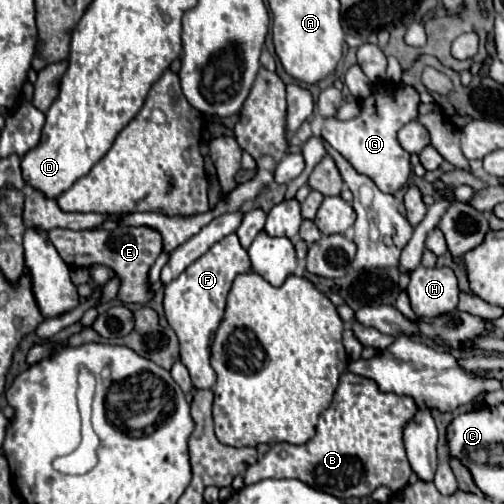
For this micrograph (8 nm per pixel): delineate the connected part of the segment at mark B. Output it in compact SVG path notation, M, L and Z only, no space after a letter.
M343 373L329 409L317 421L317 433L303 445L275 443L245 473L245 485L265 477L289 477L325 491L341 501L351 497L367 499L379 485L401 491L411 477L411 465L403 447L403 425L415 415L413 399L381 393L373 381Z

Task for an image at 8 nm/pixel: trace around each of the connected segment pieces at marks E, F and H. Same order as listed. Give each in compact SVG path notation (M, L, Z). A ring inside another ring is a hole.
M117 227L113 231L73 231L73 229L51 229L49 239L69 267L91 267L107 265L123 281L117 297L123 303L145 303L151 299L147 285L147 271L161 253L161 233L151 227Z
M235 233L217 241L205 255L201 255L195 263L191 263L175 281L165 285L165 317L171 329L179 337L181 363L189 369L195 389L209 389L215 383L215 371L209 365L211 355L211 337L217 331L217 325L225 311L225 299L231 289L233 279L239 273L247 273L251 269L249 255L241 247L239 237Z
M419 265L407 285L411 307L419 317L437 317L457 307L459 285L449 267L427 269Z

